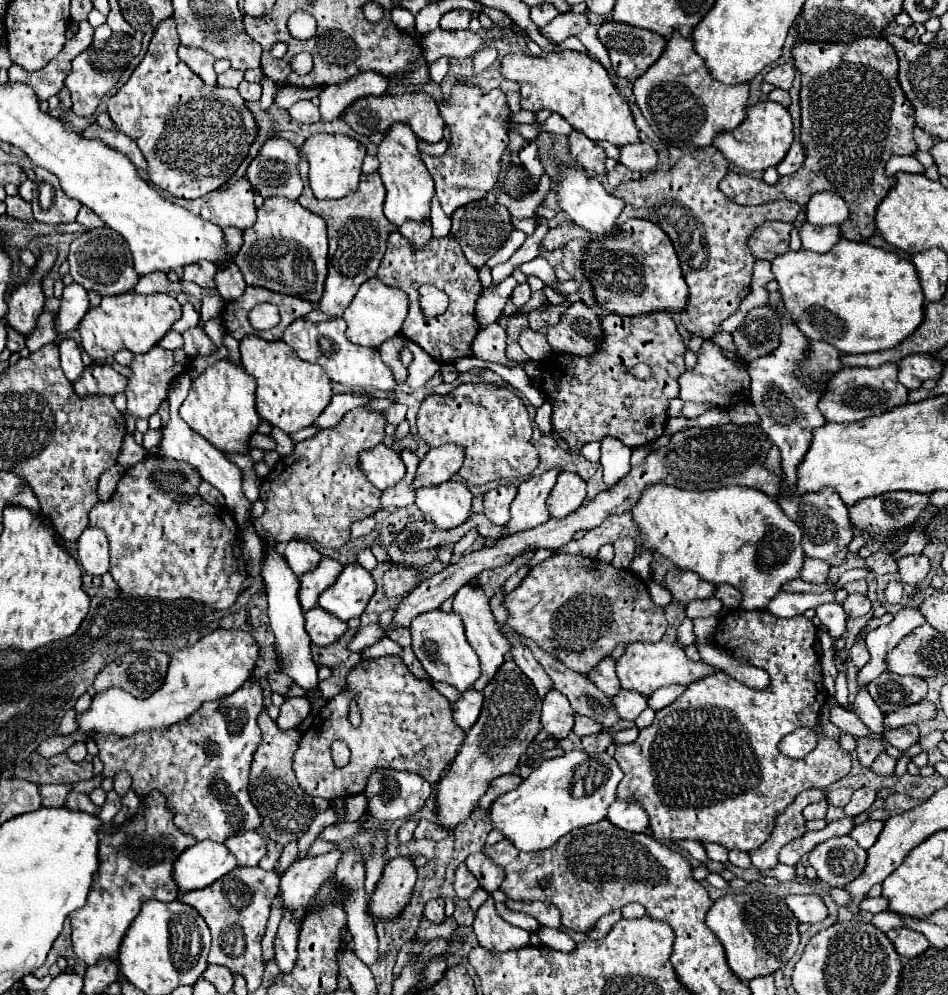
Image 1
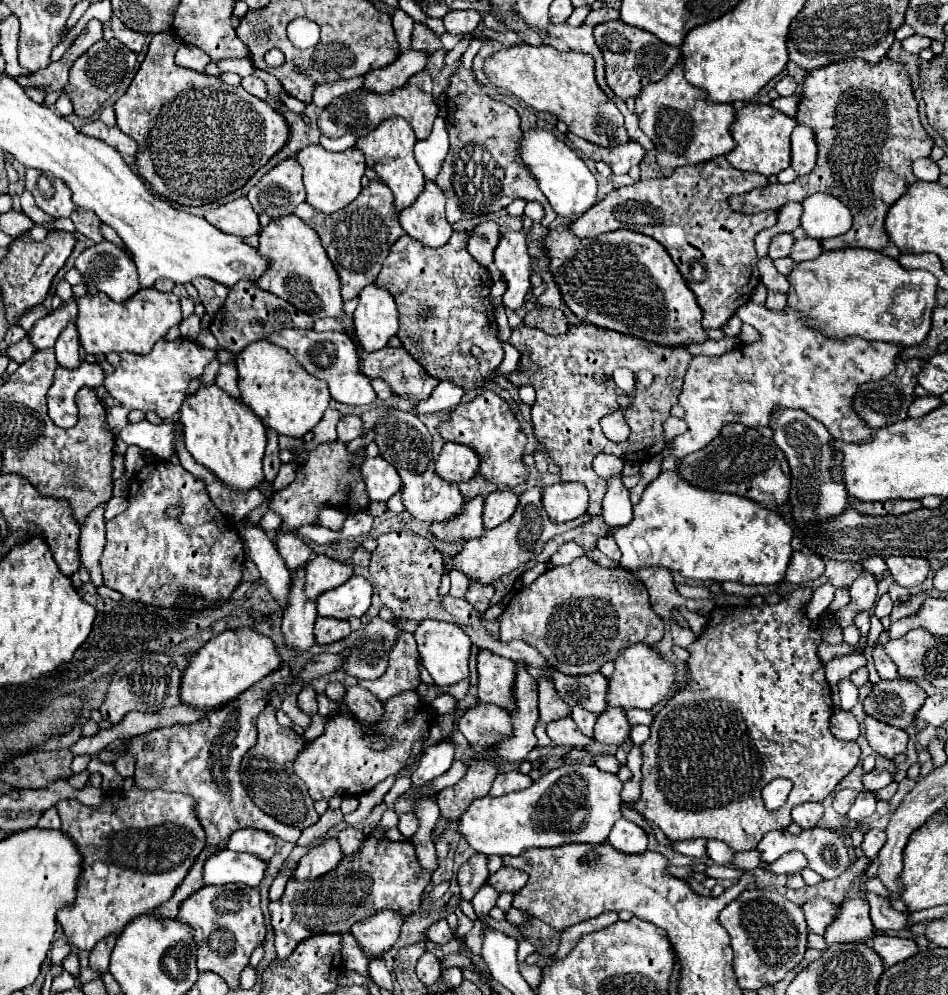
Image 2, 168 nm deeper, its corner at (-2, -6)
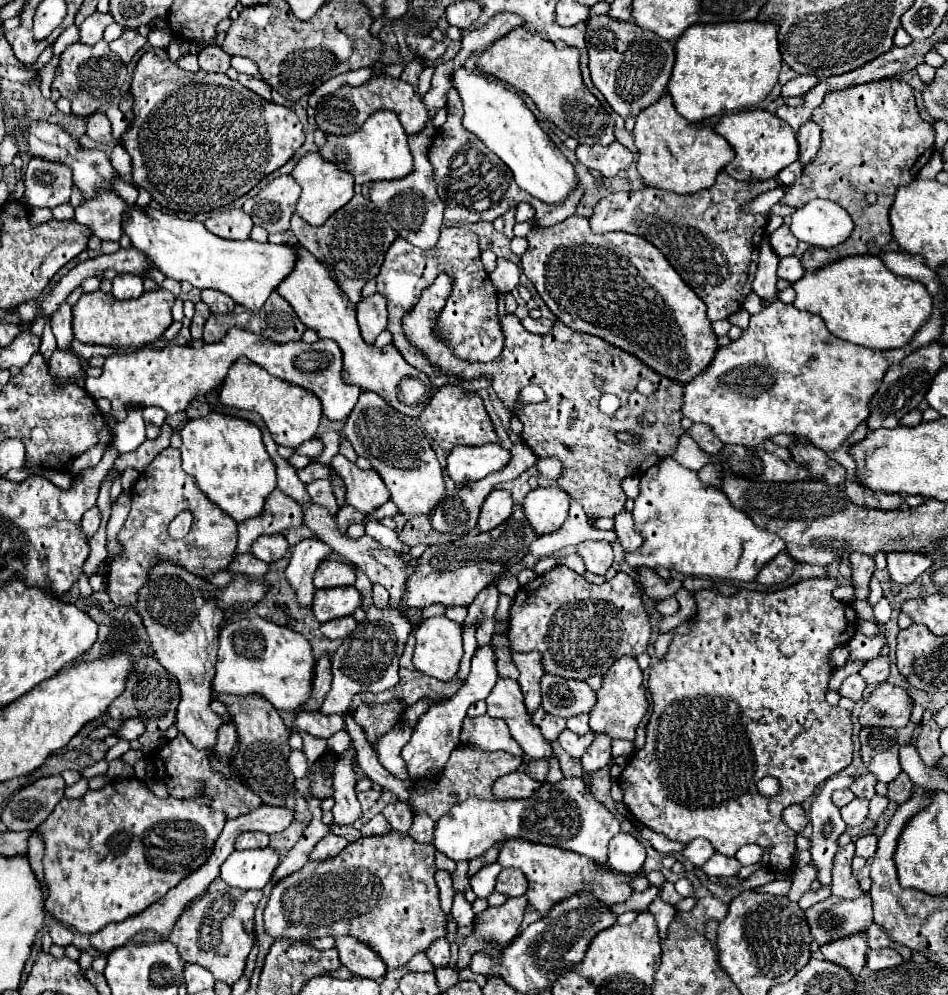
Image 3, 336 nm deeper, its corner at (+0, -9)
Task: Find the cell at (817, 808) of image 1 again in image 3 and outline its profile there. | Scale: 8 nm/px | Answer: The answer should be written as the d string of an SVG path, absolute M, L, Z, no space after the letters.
M790 806L790 808L786 808L786 810L782 812L782 818L784 818L784 822L786 822L794 832L802 832L802 830L806 828L806 822L808 822L806 812L804 812L802 806Z

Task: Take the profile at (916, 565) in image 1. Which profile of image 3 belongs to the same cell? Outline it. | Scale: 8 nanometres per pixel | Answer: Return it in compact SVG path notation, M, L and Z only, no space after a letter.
M888 554L890 578L898 584L912 584L922 572L932 566L932 558L924 554Z

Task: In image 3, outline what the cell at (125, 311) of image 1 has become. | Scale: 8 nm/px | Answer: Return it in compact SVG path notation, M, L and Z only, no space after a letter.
M102 290L82 294L82 298L72 308L74 320L72 330L74 338L84 344L102 344L102 346L146 346L154 344L164 330L172 324L172 308L174 296L168 290L152 290L144 292L134 300L114 300L112 294L104 294Z

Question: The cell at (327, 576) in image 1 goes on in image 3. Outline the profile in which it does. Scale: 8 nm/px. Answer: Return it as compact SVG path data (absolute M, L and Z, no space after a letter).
M322 560L314 572L314 586L316 588L334 588L334 586L350 586L354 584L354 570L352 566L336 560Z

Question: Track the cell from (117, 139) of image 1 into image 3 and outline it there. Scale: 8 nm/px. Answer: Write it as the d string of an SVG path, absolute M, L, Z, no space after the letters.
M94 112L92 116L88 116L86 134L88 134L92 140L100 142L100 144L110 144L110 142L114 142L110 120L108 120L106 114L102 114L102 112Z

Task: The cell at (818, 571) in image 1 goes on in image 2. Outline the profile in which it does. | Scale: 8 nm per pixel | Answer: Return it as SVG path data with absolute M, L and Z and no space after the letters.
M794 551L792 553L792 563L788 565L784 583L790 585L800 585L804 581L814 581L824 573L824 561L812 553L802 553Z

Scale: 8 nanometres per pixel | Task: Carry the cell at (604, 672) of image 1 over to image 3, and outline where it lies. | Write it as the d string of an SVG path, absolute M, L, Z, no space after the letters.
M542 676L542 708L548 714L570 718L586 714L596 704L596 692L580 680L566 680L562 676Z

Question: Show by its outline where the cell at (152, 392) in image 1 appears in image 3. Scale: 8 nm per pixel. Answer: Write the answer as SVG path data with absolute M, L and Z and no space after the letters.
M234 328L222 342L206 344L204 348L192 348L192 346L164 346L162 350L154 346L144 346L136 352L118 352L106 358L104 372L100 378L86 378L86 392L92 398L106 398L110 400L110 412L106 414L106 424L100 430L98 446L84 452L76 462L72 462L72 474L80 474L82 470L94 468L104 452L112 446L112 432L116 426L114 412L132 408L132 406L158 406L168 416L174 416L176 412L184 412L192 398L204 396L210 392L216 384L220 384L228 368L234 364L236 358L246 356L252 362L264 366L270 374L292 382L296 386L302 386L314 394L318 394L322 402L322 412L330 420L344 420L352 408L358 402L360 388L348 386L342 380L342 350L334 340L318 340L314 344L308 342L286 342L276 344L260 334Z

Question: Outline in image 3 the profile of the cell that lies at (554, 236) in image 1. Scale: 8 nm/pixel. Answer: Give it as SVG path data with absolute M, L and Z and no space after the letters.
M720 170L718 180L696 194L678 196L652 186L630 192L610 192L594 206L590 228L596 234L612 230L630 232L654 244L708 306L708 320L718 322L738 312L752 292L760 240L768 224L764 216L748 216L740 206L776 186L776 180L742 182L726 170Z

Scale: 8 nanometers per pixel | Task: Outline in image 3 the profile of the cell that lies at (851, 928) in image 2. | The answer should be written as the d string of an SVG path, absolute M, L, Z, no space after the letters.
M866 932L850 934L846 938L840 938L836 942L828 942L824 946L820 946L820 950L826 960L836 962L840 966L846 966L854 976L858 976L866 964L868 934Z

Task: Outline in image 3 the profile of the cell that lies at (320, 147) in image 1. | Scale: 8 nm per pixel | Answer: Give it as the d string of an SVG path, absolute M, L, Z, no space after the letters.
M310 152L298 160L292 170L292 178L302 186L302 194L296 212L312 226L322 226L336 210L350 202L354 196L354 176L330 160L324 160L320 152Z

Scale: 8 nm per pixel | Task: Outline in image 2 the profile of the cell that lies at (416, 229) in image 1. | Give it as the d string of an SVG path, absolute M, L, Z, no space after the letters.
M426 179L422 195L400 213L400 225L426 247L440 247L450 239L452 227L444 215L444 193L434 181Z

